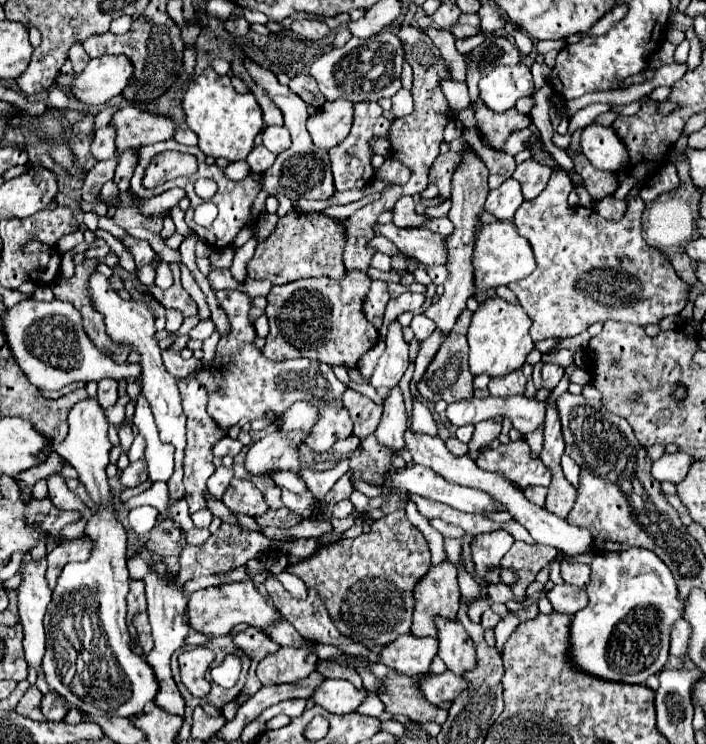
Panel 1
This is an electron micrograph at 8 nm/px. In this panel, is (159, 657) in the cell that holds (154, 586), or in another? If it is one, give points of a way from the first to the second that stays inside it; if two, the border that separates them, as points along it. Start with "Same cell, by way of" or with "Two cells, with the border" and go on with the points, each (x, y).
Same cell, by way of (158, 622)

